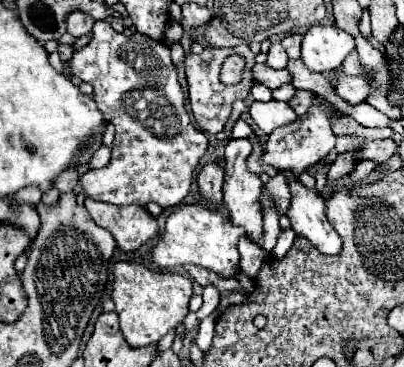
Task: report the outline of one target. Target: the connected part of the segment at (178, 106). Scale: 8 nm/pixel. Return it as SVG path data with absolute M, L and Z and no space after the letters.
M107 19L97 21L93 25L91 43L75 51L71 59L71 71L81 81L93 85L95 103L101 109L105 123L115 125L113 155L109 165L81 175L81 187L87 197L113 205L145 205L147 201L157 201L163 209L181 203L189 193L193 171L207 151L207 135L191 123L191 117L185 109L185 97L177 81L177 69L171 61L169 45L163 41L153 41L141 33L123 35L117 33Z

